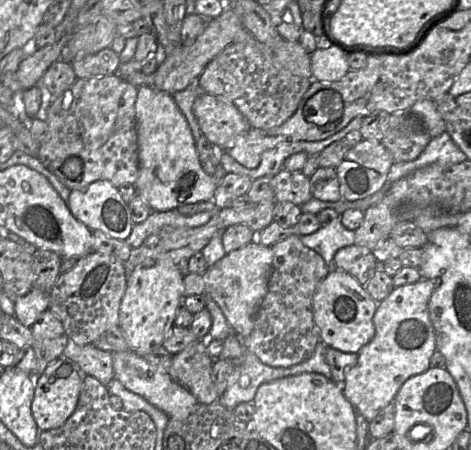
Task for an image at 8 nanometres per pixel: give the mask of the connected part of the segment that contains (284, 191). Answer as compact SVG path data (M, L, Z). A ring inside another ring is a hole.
M281 169L271 179L271 187L275 194L275 202L291 202L302 206L313 198L310 178L301 171Z

